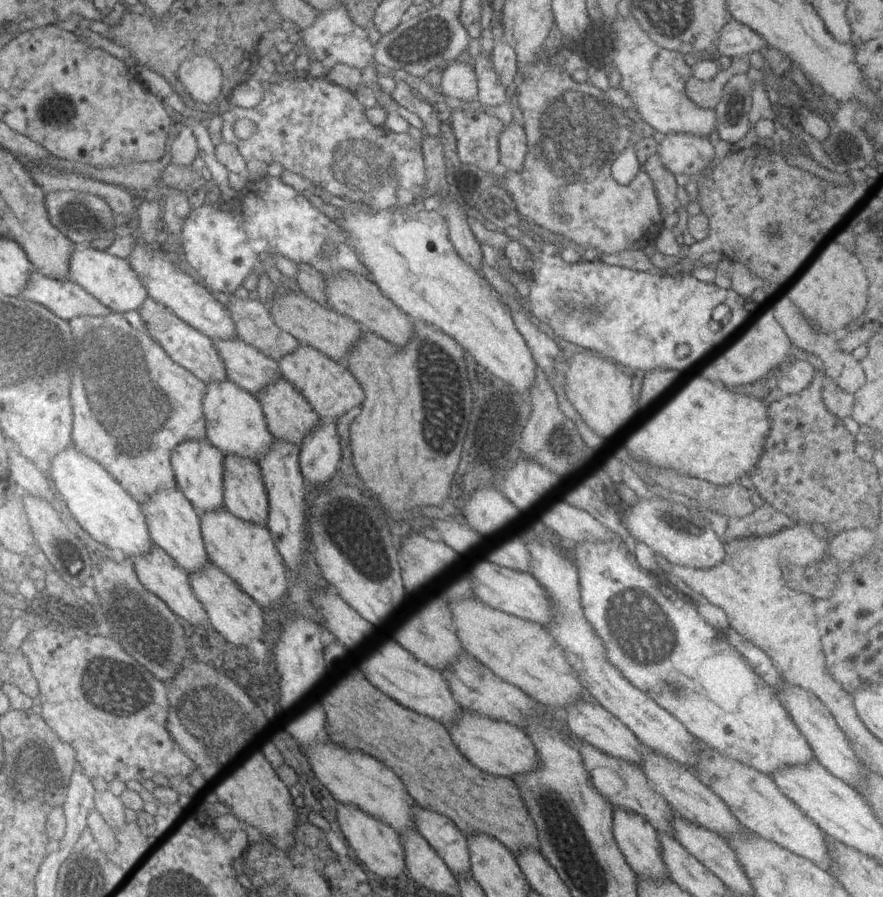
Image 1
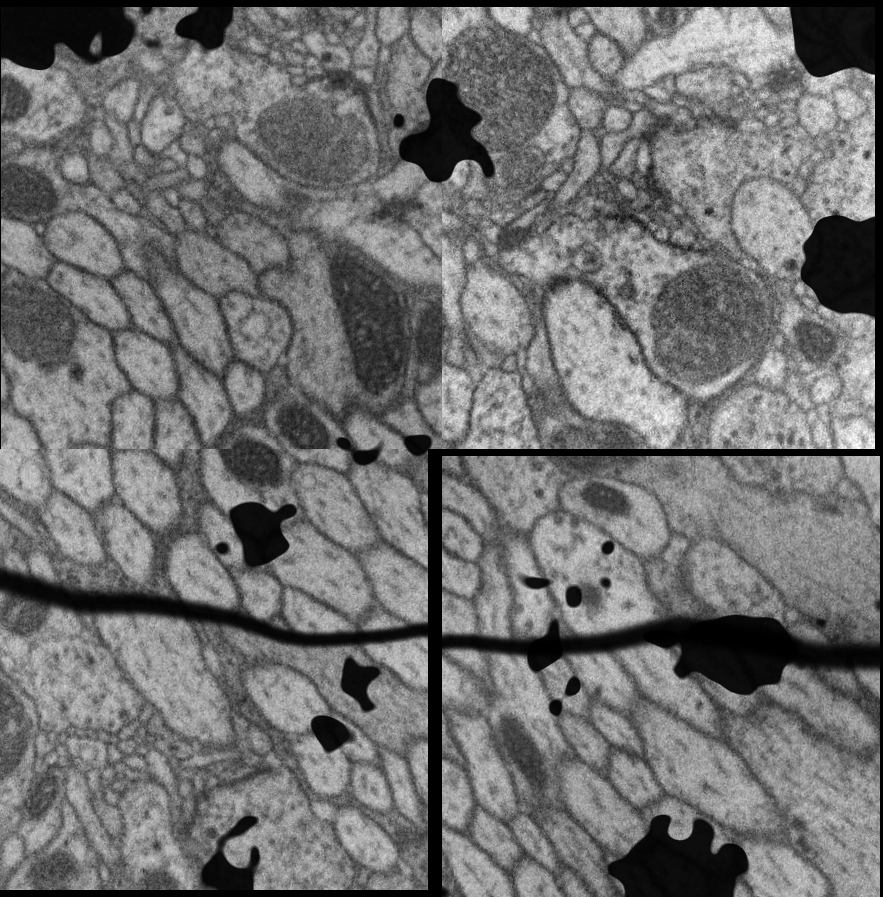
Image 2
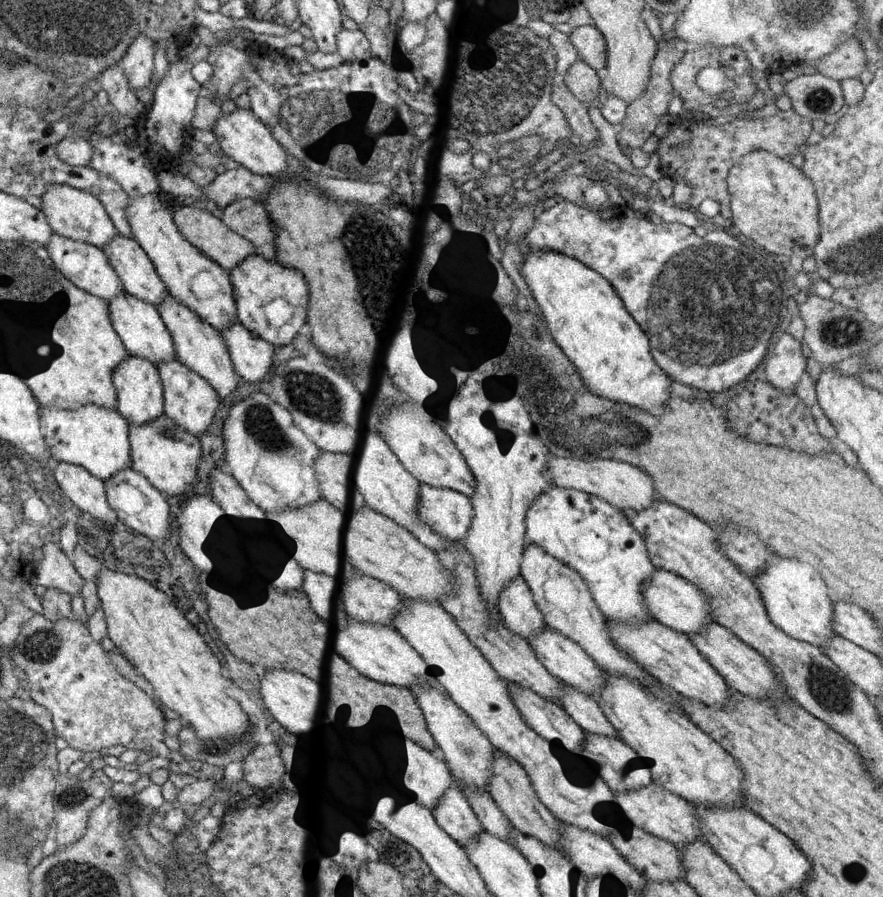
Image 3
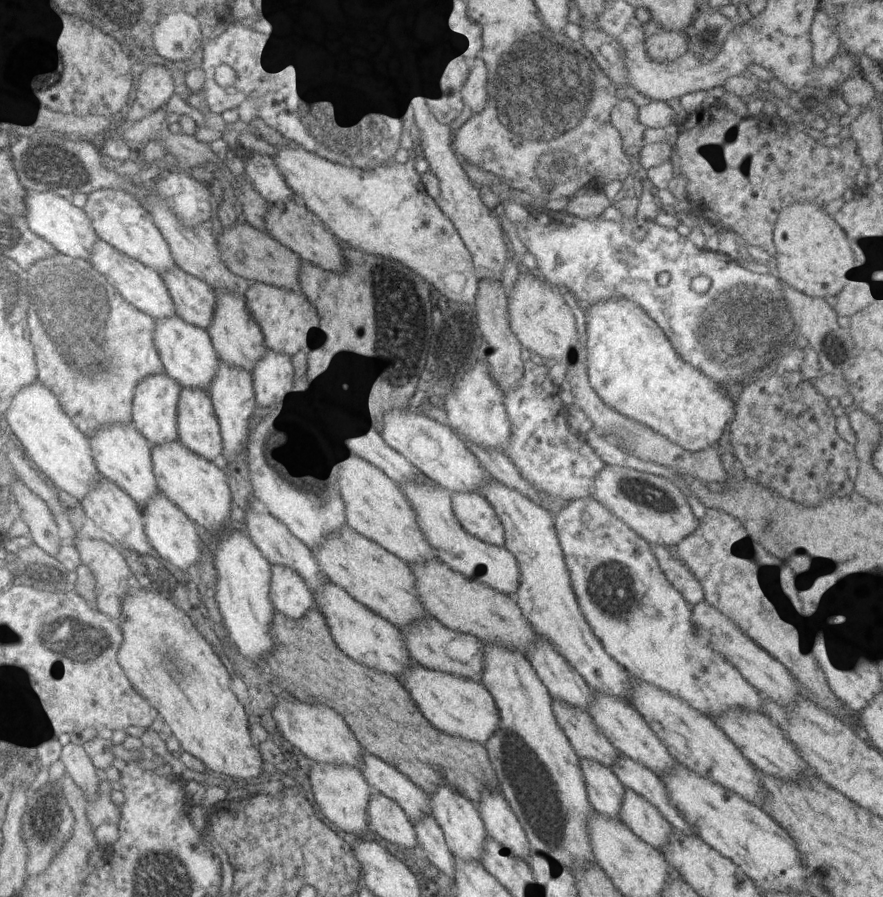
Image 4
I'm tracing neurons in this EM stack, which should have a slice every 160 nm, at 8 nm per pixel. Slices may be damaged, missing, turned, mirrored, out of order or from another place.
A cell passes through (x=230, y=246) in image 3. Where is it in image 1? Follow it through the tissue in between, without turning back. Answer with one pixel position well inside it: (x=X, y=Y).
(x=314, y=324)

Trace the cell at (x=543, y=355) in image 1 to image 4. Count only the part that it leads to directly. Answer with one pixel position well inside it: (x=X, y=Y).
(x=478, y=226)

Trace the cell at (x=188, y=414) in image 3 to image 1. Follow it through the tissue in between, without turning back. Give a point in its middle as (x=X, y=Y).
(x=246, y=497)

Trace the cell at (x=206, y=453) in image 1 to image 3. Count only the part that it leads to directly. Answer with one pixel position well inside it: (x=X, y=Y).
(x=139, y=383)

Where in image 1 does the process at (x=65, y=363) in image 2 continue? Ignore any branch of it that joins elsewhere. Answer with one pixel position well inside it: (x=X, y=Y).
(x=133, y=404)

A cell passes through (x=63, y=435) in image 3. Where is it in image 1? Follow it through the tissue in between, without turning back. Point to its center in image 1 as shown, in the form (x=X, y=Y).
(x=175, y=524)

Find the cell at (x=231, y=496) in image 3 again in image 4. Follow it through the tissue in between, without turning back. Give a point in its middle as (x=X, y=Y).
(x=269, y=535)

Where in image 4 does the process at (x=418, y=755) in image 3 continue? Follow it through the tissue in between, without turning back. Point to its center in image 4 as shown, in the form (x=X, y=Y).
(x=463, y=829)

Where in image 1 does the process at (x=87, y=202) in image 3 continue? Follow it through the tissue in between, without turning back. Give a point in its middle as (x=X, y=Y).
(x=168, y=285)

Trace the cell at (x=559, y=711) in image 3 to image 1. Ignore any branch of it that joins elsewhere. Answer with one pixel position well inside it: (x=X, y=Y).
(x=639, y=843)

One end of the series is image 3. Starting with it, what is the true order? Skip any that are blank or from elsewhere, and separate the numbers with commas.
3, 2, 4, 1

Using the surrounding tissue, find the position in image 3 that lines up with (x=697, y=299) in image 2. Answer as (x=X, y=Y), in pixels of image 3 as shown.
(x=698, y=285)

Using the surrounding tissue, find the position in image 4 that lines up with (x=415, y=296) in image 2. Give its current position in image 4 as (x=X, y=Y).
(x=441, y=281)

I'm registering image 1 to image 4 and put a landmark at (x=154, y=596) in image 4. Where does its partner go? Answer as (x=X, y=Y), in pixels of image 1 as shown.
(x=194, y=647)

